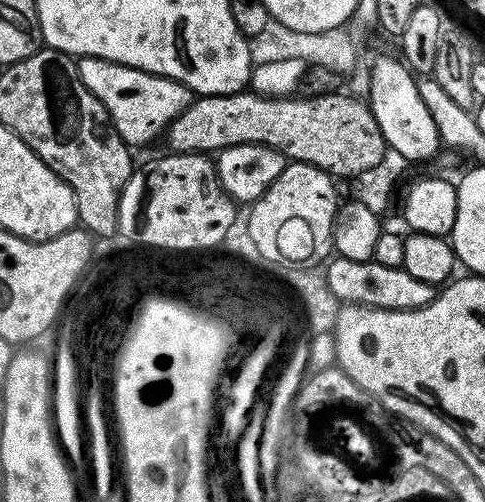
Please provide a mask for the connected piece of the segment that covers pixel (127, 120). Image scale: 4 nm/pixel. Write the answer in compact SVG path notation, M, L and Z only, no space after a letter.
M82 57L80 59L81 62L77 66L77 74L76 77L79 79L81 77L81 82L83 85L86 86L87 89L90 90L91 93L94 94L95 97L98 98L99 101L101 101L101 106L103 109L106 110L107 113L109 113L109 118L111 121L113 121L113 126L115 129L117 129L116 137L120 139L120 141L128 144L130 147L136 148L136 146L145 146L148 144L148 142L153 142L156 140L157 137L164 135L166 131L168 131L169 126L173 121L175 121L180 114L182 114L186 108L189 107L190 101L191 101L191 91L188 90L181 82L176 82L175 80L171 80L170 78L164 78L163 76L159 76L158 74L149 74L146 70L136 70L135 68L131 68L130 66L123 66L118 62L110 62L107 63L102 58L87 58Z

